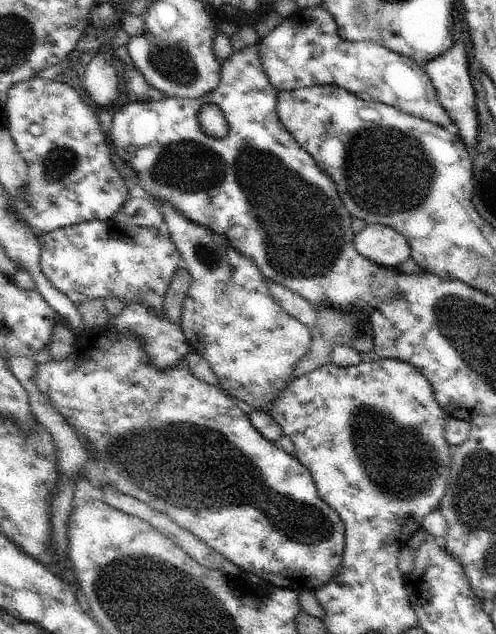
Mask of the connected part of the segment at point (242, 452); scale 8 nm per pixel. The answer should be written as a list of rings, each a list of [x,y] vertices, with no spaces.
[[[107,324],[101,328],[81,331],[77,335],[73,353],[68,358],[62,360],[48,360],[46,364],[36,366],[34,374],[36,388],[50,398],[50,404],[64,416],[66,424],[76,432],[79,440],[90,450],[94,456],[94,462],[88,462],[86,468],[86,480],[91,484],[94,492],[100,486],[114,484],[116,490],[120,490],[126,496],[132,496],[150,508],[154,508],[160,514],[166,514],[169,520],[175,521],[180,528],[188,530],[196,538],[200,538],[212,550],[222,554],[224,558],[230,560],[244,572],[252,572],[262,576],[266,582],[280,586],[279,588],[290,588],[294,591],[320,590],[326,586],[338,572],[342,570],[342,556],[344,556],[344,545],[346,542],[345,524],[340,515],[330,504],[322,500],[311,472],[295,456],[289,455],[283,449],[277,448],[273,442],[266,440],[253,426],[244,413],[231,399],[231,397],[216,385],[211,385],[202,380],[198,380],[190,368],[186,359],[178,362],[177,368],[166,368],[166,370],[156,370],[146,352],[142,352],[142,338],[136,336],[134,332],[128,334],[114,334],[114,330]]]

